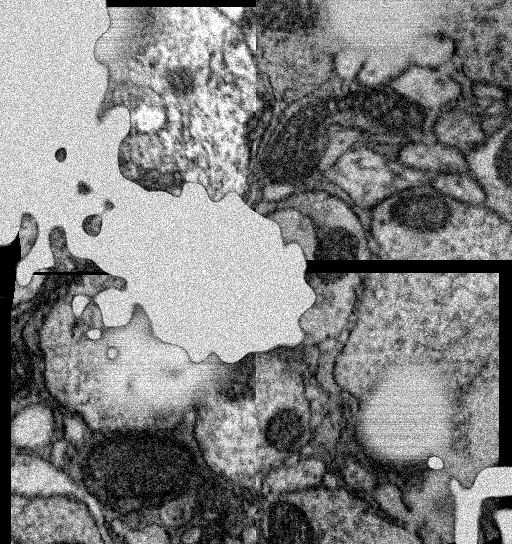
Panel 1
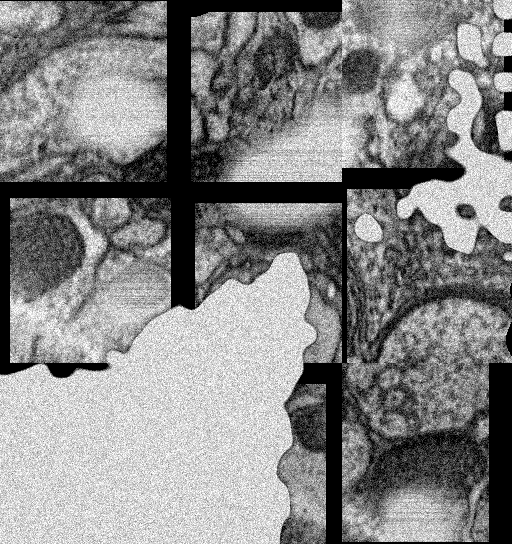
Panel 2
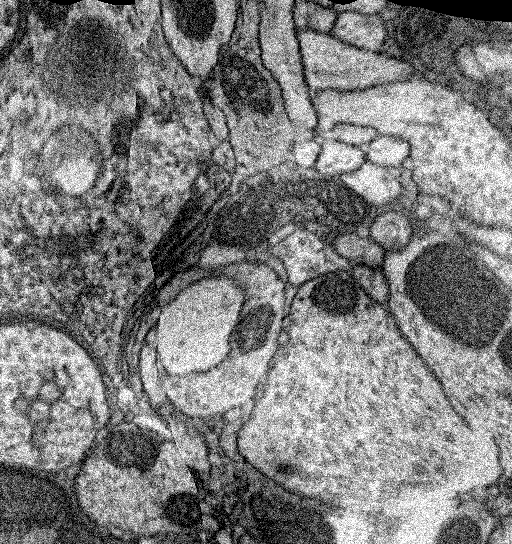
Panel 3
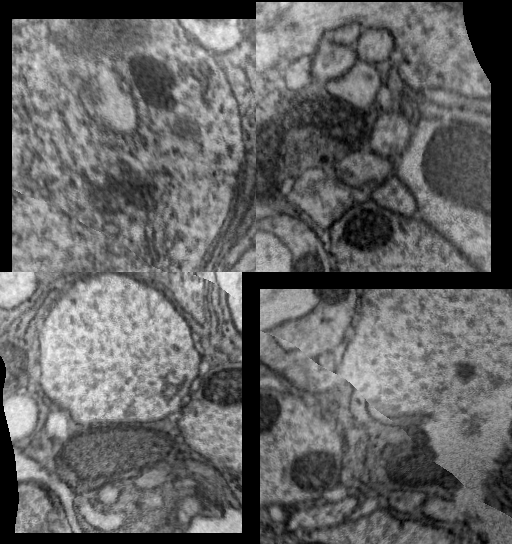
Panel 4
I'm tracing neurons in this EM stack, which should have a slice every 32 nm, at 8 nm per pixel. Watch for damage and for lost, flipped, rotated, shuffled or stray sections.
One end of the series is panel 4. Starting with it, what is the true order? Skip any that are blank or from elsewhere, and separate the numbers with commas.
4, 2, 3, 1

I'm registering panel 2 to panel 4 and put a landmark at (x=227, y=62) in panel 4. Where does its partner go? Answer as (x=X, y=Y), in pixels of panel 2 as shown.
(x=309, y=82)

